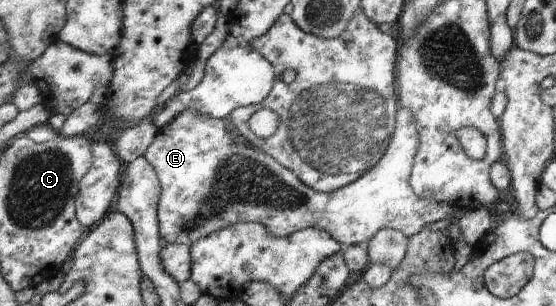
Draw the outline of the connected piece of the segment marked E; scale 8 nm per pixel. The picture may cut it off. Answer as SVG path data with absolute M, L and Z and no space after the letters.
M403 105L398 107L396 113L396 128L393 130L392 138L390 139L390 144L383 154L383 157L375 164L374 168L371 168L367 173L364 173L359 179L347 184L341 189L332 192L320 192L308 185L305 185L290 169L279 165L270 155L263 153L261 150L251 147L250 145L244 146L243 144L234 143L229 136L229 131L225 128L225 120L219 118L212 118L209 116L204 116L203 114L197 114L193 110L187 110L180 113L175 119L171 120L165 127L158 129L157 135L155 135L153 143L149 145L144 153L145 159L152 165L152 168L156 171L158 180L160 181L161 193L158 199L158 226L160 231L160 236L163 238L165 244L183 244L190 246L194 244L195 241L201 239L202 237L207 237L213 232L217 232L220 229L229 227L233 224L245 223L245 222L255 222L264 225L268 232L272 236L277 236L278 238L284 238L290 236L299 230L304 230L305 228L317 228L326 231L337 240L340 244L345 247L348 246L359 246L360 243L368 242L380 229L391 228L394 230L399 230L406 236L414 236L419 233L425 226L437 223L439 220L450 220L456 215L457 212L461 213L459 207L454 207L449 205L449 203L437 203L433 199L424 200L415 195L412 190L411 184L409 183L410 175L412 172L414 157L419 145L419 132L417 129L416 119L413 112Z

